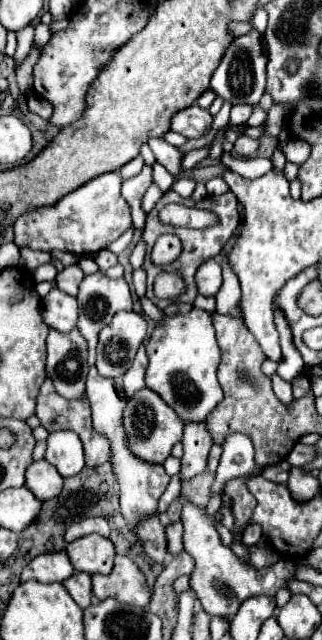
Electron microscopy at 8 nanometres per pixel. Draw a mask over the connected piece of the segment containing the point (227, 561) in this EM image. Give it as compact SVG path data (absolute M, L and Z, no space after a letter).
M185 504L181 512L181 522L185 528L185 550L193 556L195 560L195 572L191 574L191 588L201 600L205 612L209 616L225 616L233 618L235 612L239 610L241 602L245 602L251 596L275 596L277 590L287 588L289 580L295 578L295 566L291 562L279 560L277 564L265 568L265 570L255 570L251 564L241 562L229 546L225 546L213 526L213 516L207 516L205 510Z

